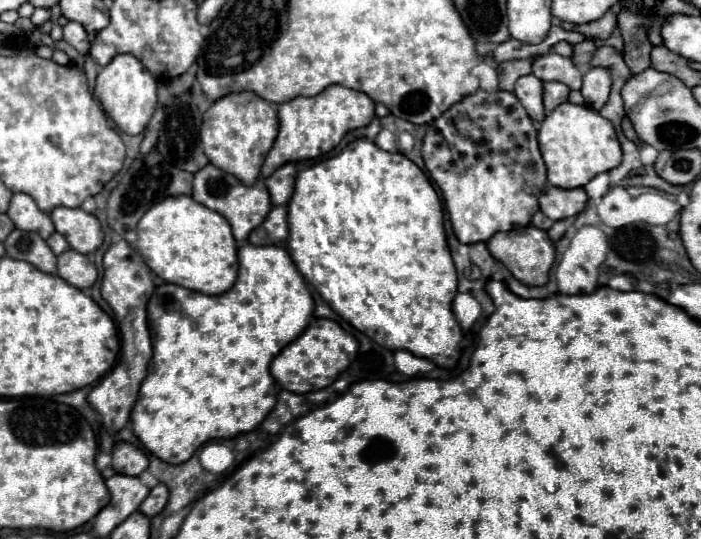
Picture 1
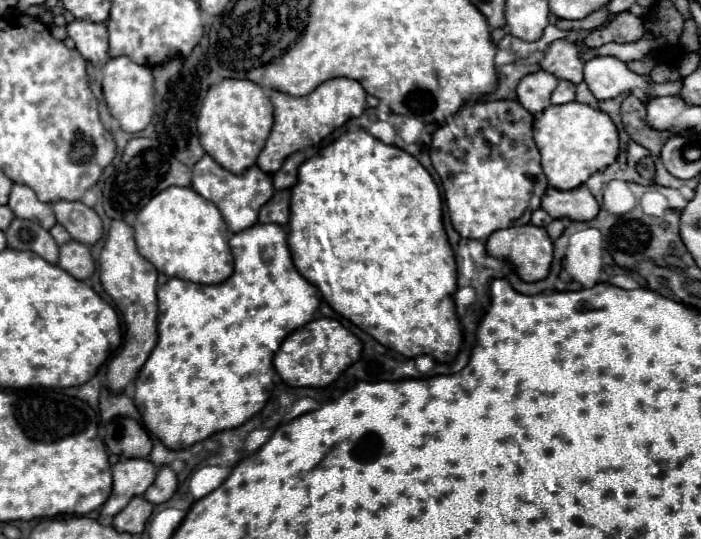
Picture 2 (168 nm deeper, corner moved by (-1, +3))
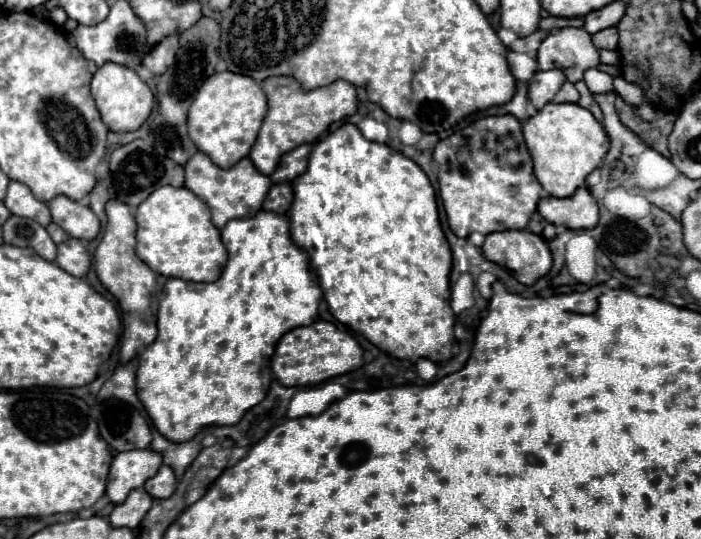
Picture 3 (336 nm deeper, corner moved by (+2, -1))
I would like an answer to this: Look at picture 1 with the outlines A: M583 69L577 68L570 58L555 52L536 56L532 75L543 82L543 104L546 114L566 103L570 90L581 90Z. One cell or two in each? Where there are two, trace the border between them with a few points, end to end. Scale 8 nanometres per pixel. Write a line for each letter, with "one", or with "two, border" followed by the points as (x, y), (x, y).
A: two, border (544, 82), (547, 80), (559, 80), (570, 89)

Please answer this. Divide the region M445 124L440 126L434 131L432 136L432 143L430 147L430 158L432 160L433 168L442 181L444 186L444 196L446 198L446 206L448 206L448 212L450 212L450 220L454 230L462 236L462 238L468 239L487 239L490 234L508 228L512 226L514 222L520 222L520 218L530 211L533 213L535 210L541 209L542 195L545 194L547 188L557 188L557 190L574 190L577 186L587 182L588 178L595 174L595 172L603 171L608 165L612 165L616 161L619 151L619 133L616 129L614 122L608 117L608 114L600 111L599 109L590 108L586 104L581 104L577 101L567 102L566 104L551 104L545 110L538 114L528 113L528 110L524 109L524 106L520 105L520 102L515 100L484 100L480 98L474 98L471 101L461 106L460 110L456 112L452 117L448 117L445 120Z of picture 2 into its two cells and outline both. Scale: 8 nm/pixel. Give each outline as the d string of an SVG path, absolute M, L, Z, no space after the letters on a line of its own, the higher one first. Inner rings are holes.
M474 98L461 106L445 124L434 131L430 147L433 168L444 186L446 206L454 230L468 239L487 239L490 234L520 222L530 211L541 209L542 195L549 188L541 168L541 157L533 140L533 114L515 100L484 100Z
M577 101L551 104L533 115L533 140L541 157L549 187L574 190L587 182L595 172L603 171L616 161L619 151L619 133L608 114Z

